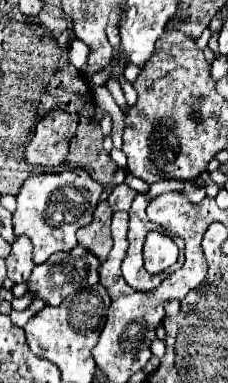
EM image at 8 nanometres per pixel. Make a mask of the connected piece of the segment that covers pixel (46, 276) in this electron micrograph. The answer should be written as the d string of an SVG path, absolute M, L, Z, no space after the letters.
M75 246L69 252L57 252L45 264L37 264L33 268L33 274L29 278L29 290L37 292L37 298L43 298L49 306L57 306L57 304L61 304L61 300L65 296L71 296L71 294L79 292L81 288L97 284L99 266L101 266L101 260L83 246Z

